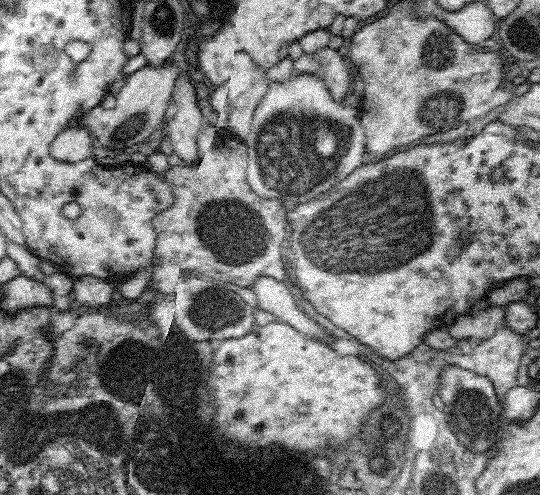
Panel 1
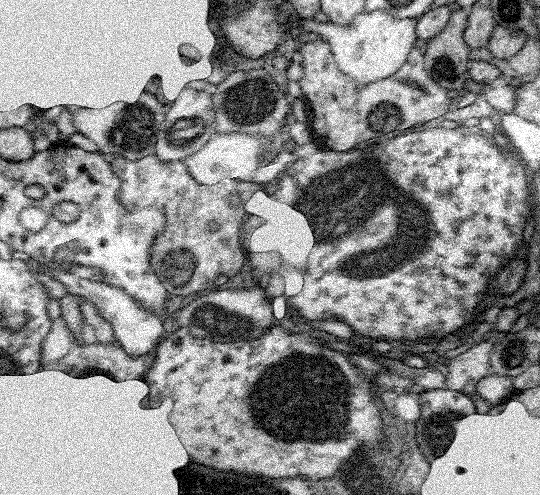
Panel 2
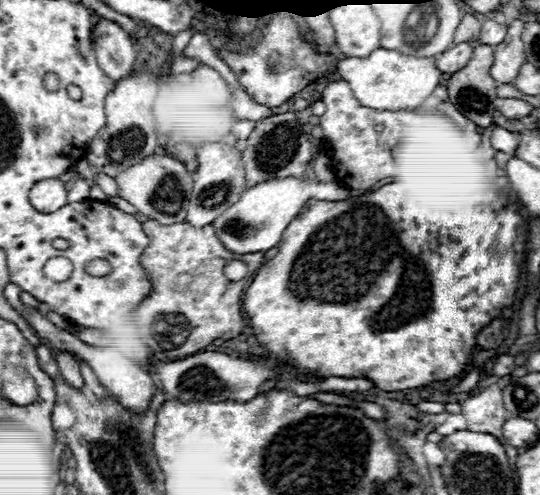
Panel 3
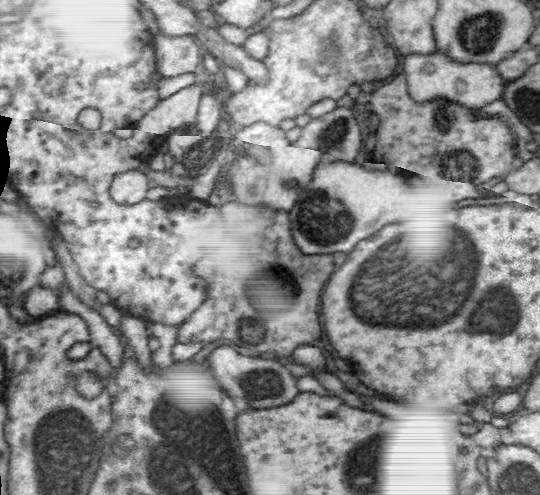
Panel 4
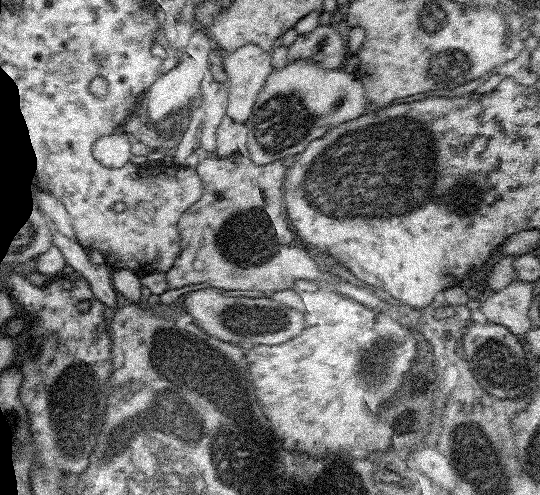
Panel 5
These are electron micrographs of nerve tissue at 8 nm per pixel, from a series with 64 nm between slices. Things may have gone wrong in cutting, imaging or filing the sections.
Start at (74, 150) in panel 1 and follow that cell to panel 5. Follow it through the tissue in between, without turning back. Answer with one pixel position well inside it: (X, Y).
(113, 152)

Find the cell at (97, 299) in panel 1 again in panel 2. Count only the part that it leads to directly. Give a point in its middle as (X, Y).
(71, 309)

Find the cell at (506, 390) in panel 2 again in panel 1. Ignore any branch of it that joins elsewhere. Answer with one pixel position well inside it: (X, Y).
(521, 405)

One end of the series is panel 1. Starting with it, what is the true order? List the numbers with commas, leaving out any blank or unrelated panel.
1, 5, 4, 3, 2

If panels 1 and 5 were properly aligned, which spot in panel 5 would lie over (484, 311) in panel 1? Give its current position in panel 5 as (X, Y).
(489, 266)

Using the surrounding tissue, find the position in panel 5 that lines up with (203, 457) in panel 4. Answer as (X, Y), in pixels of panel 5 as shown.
(206, 393)

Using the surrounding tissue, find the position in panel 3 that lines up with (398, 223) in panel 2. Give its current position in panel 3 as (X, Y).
(400, 278)

